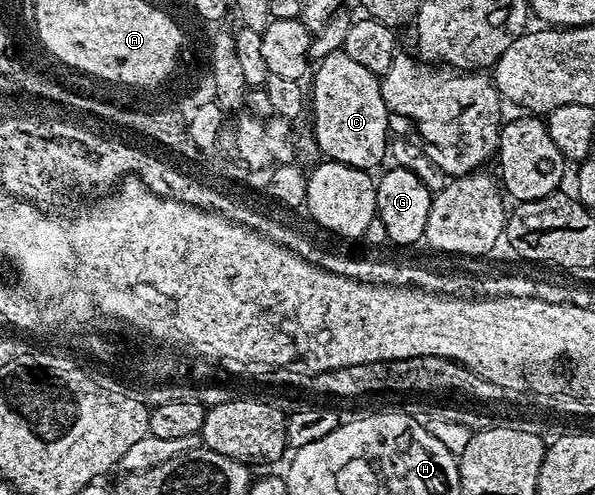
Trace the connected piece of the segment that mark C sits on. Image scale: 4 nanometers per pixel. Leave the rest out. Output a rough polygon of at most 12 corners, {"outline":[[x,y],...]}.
{"outline":[[332,53],[312,74],[324,156],[372,170],[391,114],[378,74]]}

